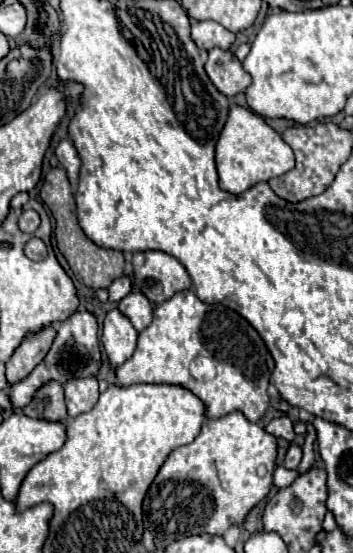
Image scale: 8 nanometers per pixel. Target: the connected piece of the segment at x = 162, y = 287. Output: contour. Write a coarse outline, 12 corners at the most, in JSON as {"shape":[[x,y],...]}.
{"shape":[[160,250],[134,252],[134,288],[152,304],[190,288],[186,268]]}

